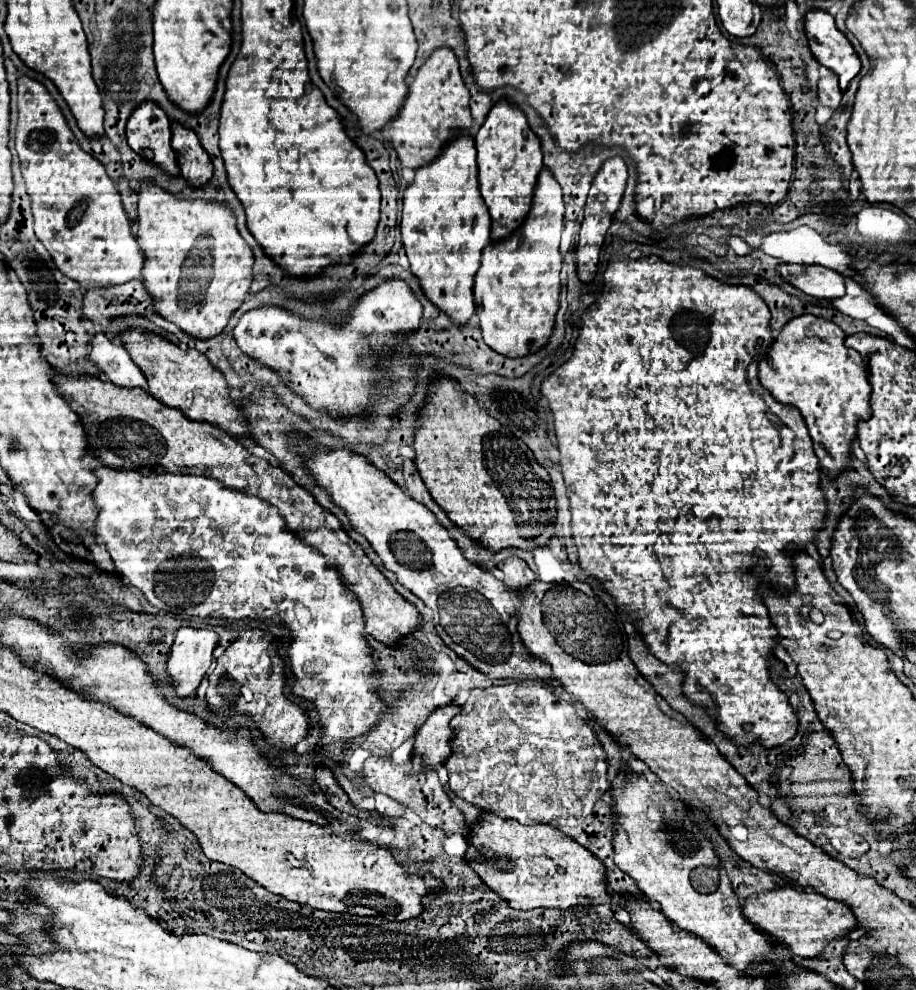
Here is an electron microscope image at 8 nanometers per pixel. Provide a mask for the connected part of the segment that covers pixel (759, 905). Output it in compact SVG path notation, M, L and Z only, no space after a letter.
M778 886L770 892L752 894L744 900L742 912L748 922L770 936L774 944L788 946L792 956L798 958L812 958L820 954L828 946L828 942L850 936L850 932L856 930L856 918L852 910L842 902L830 900L818 892L804 892L794 886Z

